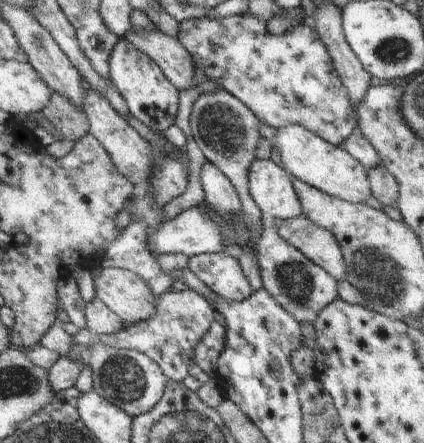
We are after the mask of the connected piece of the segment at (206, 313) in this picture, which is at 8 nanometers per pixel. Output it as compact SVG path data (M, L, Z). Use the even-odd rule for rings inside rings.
M170 288L157 296L156 314L147 321L124 326L117 333L109 335L96 335L90 330L82 329L76 335L69 335L62 329L63 322L56 317L49 331L41 338L39 346L44 346L52 352L59 352L60 356L67 356L73 344L78 343L81 350L84 346L91 346L103 342L109 347L117 349L134 349L149 356L167 376L168 380L182 383L189 375L188 365L193 360L193 350L202 335L210 328L214 320L214 309L210 303L195 290L186 289L176 292Z

